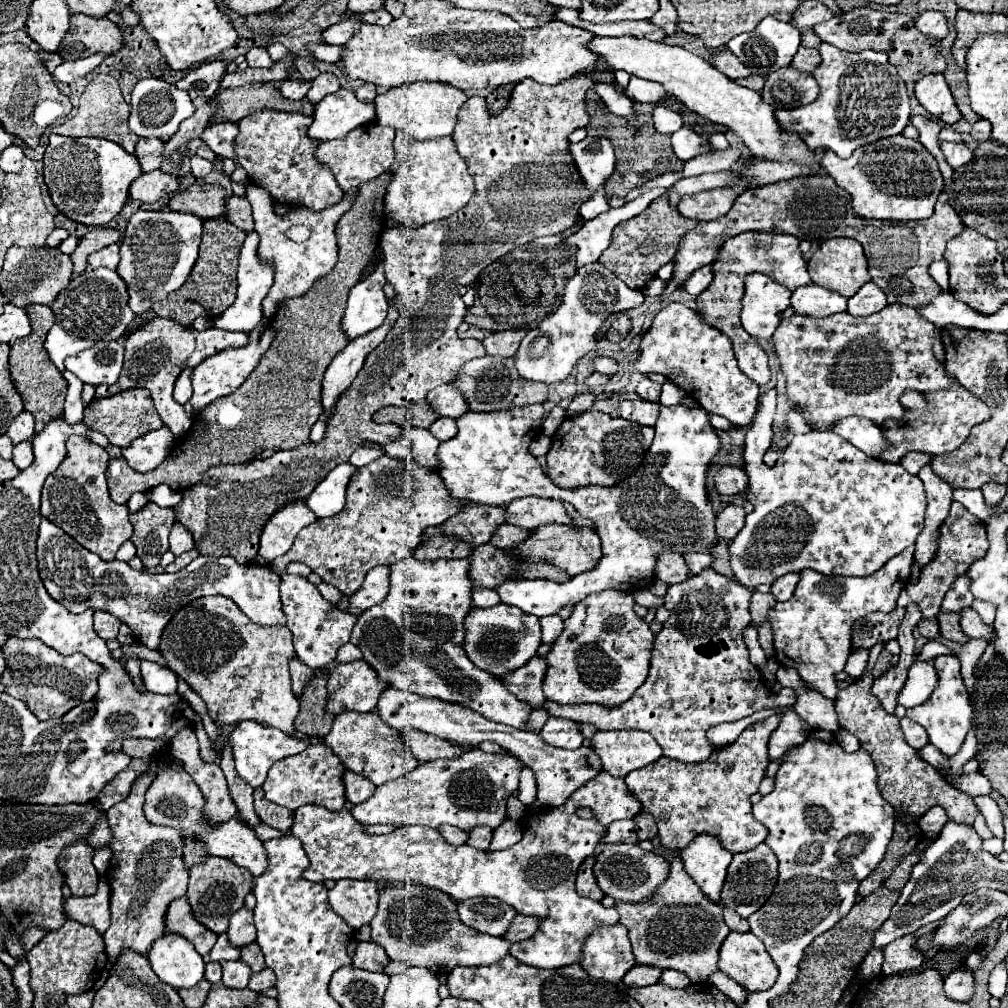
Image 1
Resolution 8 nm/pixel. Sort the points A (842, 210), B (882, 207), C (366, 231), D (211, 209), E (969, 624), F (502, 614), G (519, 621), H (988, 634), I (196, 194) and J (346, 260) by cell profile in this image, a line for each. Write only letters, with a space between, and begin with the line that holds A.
A
B
C J
D I
E H
F G

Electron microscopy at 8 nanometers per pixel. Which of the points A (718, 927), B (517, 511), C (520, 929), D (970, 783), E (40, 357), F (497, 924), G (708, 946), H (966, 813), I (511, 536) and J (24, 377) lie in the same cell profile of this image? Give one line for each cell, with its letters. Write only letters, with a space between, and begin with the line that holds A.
A G
B
C
D
E J
F
H
I

